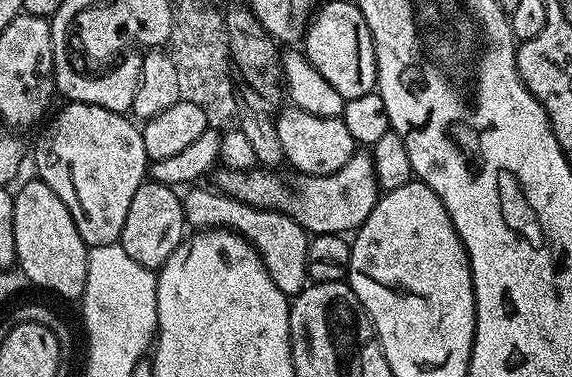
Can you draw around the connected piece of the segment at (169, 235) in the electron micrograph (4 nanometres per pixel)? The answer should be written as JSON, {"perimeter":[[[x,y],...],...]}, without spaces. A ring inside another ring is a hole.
{"perimeter":[[[148,179],[138,187],[138,191],[134,191],[134,200],[130,203],[130,211],[126,211],[126,223],[122,223],[118,244],[124,248],[126,255],[130,255],[130,259],[134,259],[134,263],[159,271],[180,242],[185,240],[184,229],[186,222],[181,194],[171,185]]]}

